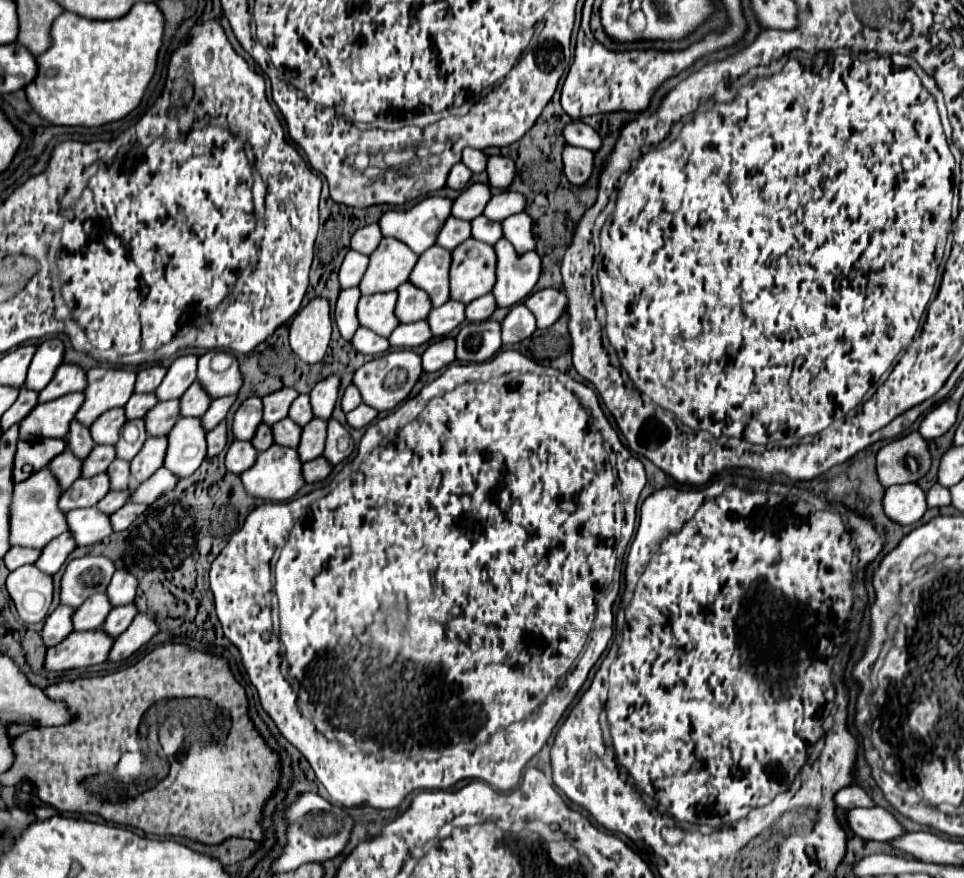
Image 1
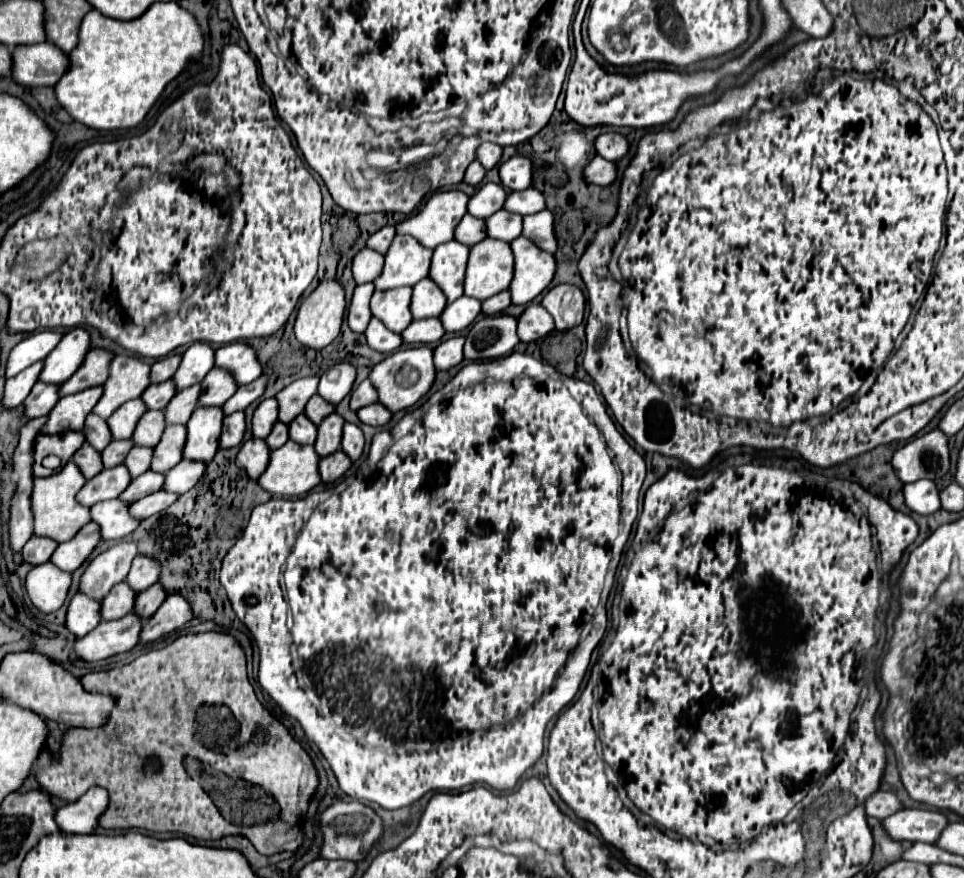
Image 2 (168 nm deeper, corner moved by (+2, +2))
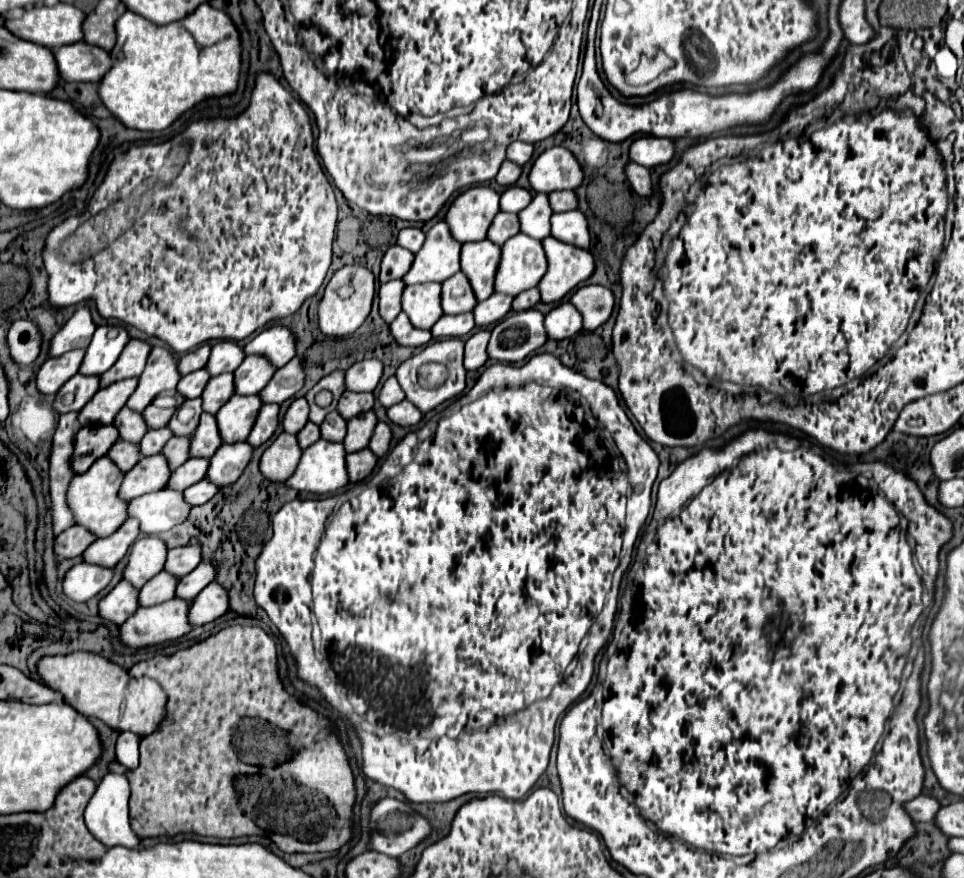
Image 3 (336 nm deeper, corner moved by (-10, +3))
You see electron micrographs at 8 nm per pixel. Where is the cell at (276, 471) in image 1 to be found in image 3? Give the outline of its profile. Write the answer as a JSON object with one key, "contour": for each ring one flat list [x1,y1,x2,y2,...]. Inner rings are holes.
{"contour":[[318,440,304,450,296,472,286,480,294,490,330,494,350,482,346,470,344,444]]}

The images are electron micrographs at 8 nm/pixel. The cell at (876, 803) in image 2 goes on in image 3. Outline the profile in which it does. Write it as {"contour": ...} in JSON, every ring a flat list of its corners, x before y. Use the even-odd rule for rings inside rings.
{"contour":[[918,796,908,802,906,808,916,822,932,822,936,818,936,812,940,810,940,802,930,796]]}

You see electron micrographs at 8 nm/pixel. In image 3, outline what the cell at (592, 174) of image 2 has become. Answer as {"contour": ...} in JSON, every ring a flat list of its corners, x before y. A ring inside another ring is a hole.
{"contour":[[630,162,626,166,626,174,628,174,628,180,632,184,632,188,640,194,640,196,652,196,654,194,654,188,652,188,652,176,650,176,650,170,636,164,636,162]]}

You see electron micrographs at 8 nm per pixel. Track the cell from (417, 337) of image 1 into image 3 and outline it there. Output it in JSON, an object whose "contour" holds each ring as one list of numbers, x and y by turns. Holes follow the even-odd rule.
{"contour":[[472,312,458,314,458,316,442,316,434,326,432,326,432,336,434,338,460,338,468,334,474,328]]}

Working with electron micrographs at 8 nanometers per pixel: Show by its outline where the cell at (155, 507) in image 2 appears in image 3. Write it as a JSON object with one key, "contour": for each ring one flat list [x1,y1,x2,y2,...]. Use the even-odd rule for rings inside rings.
{"contour":[[204,478,202,482,198,482,198,484,194,484,192,488,188,488,188,490,184,492,184,498,186,498,186,502,190,502,192,506,198,506,198,504,206,504,208,500,212,500,218,490,220,490,220,486,214,486,214,484,210,484,208,478]]}

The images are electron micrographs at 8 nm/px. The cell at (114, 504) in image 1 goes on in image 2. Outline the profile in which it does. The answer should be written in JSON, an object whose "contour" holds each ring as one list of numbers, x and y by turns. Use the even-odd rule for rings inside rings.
{"contour":[[148,471,148,473,142,473,140,477,132,479,132,483,128,485,128,489,124,489,124,493,120,493,118,499,122,499,124,503,134,503,150,493,156,493,160,491,164,483,164,475,162,473,154,473,154,471]]}

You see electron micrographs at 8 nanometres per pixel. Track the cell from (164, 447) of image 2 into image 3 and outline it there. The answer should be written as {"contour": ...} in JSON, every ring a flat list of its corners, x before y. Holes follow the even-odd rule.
{"contour":[[204,412,200,418,200,426,192,434,192,446,190,446,190,456,196,458,212,458,216,448,220,448,220,430,216,428,216,416]]}

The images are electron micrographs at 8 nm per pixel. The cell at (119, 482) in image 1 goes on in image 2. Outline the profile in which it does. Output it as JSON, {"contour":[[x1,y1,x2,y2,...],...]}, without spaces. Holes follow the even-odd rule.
{"contour":[[132,447,128,457,124,459,124,467,128,469,128,473,132,473,132,479,134,479,150,469,150,459,152,459,150,447]]}

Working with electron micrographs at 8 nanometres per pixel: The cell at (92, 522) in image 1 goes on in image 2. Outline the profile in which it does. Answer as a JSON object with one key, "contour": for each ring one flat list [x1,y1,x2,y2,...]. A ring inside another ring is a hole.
{"contour":[[120,499,100,501,100,503,92,505,90,519,100,525,102,539,116,539,116,541,130,535,140,523,128,515,128,503,124,503]]}

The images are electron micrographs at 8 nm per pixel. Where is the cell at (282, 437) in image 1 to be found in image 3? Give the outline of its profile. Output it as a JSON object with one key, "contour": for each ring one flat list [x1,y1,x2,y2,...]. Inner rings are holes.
{"contour":[[330,412,326,420,320,424,320,432,324,440,342,442,346,436,346,420,338,412]]}

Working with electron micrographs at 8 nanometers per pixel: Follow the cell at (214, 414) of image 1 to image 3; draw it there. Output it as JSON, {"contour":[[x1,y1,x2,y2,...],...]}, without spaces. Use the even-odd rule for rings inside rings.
{"contour":[[294,358,286,366,278,368,270,384,260,392,260,396,264,404,268,402,282,404,284,400,292,398,304,386,304,380,306,380,306,374,302,370,302,358]]}

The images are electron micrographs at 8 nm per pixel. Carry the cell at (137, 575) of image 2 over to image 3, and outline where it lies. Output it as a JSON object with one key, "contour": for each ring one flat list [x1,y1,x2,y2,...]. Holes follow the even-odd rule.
{"contour":[[180,546,180,548,172,548,168,552,168,560,166,560,166,570,172,572,174,576,182,578,188,572,192,572,198,564,202,562,200,558,200,546]]}

